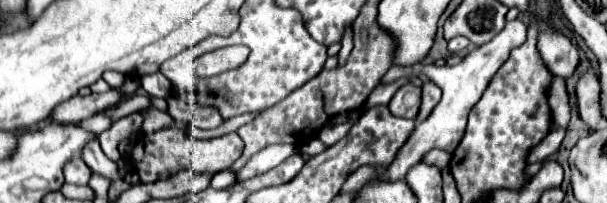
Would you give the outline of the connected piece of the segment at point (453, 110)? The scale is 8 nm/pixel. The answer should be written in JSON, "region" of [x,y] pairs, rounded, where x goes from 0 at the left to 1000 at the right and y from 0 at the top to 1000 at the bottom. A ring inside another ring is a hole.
{"region":[[[847,99],[847,108],[834,108],[834,138],[814,177],[804,217],[797,227],[786,232],[784,246],[774,256],[758,315],[748,315],[748,325],[705,325],[695,310],[684,315],[682,325],[662,330],[662,325],[646,325],[629,404],[649,404],[664,374],[679,369],[690,374],[699,365],[718,404],[728,443],[728,493],[718,512],[718,532],[712,542],[712,562],[692,601],[679,670],[672,680],[672,700],[662,719],[659,759],[652,768],[652,798],[646,798],[646,818],[639,818],[626,877],[633,887],[662,887],[666,857],[672,847],[672,818],[682,818],[685,798],[695,788],[695,768],[712,739],[712,729],[725,729],[725,739],[735,739],[738,759],[745,759],[755,719],[755,700],[761,690],[764,670],[764,640],[768,640],[768,581],[771,581],[771,552],[778,542],[778,522],[787,502],[787,483],[794,473],[794,453],[801,443],[804,404],[811,394],[811,374],[817,365],[817,345],[837,296],[840,256],[847,236],[853,236],[867,187],[867,118],[857,108],[857,99]]]}

